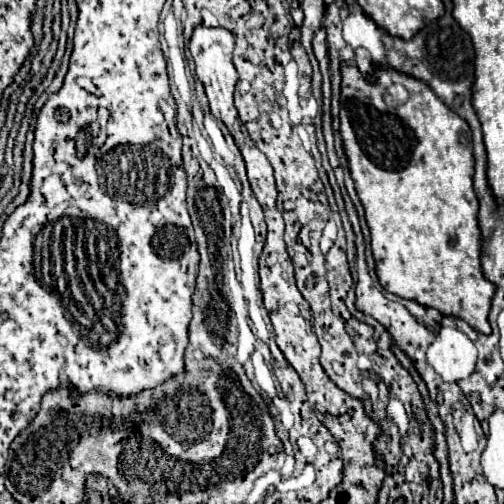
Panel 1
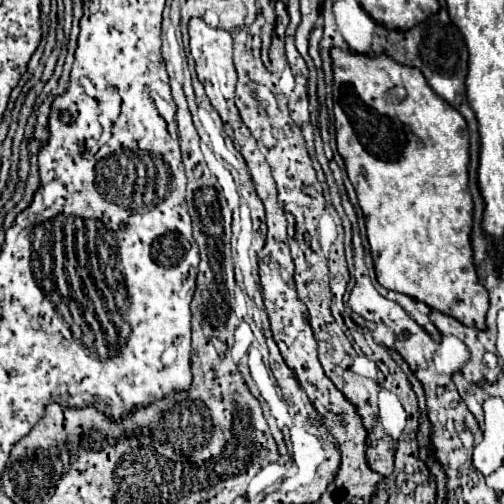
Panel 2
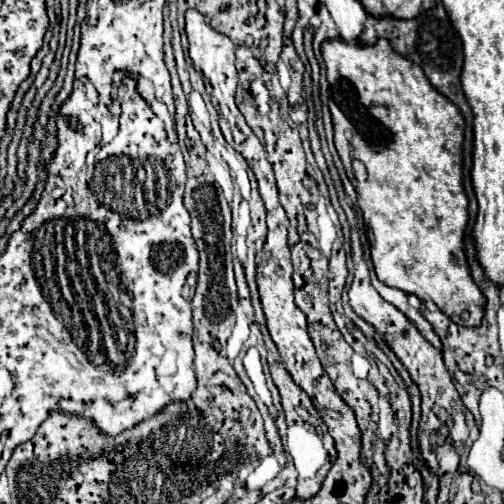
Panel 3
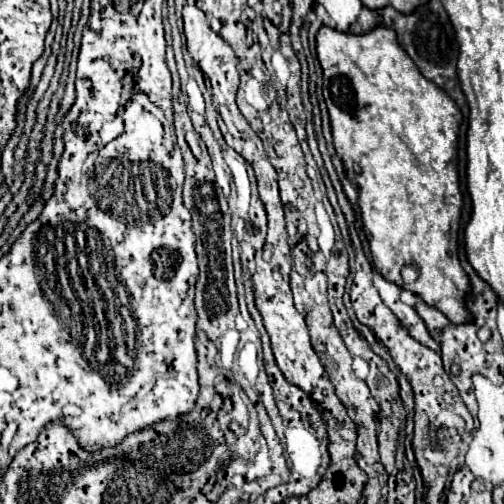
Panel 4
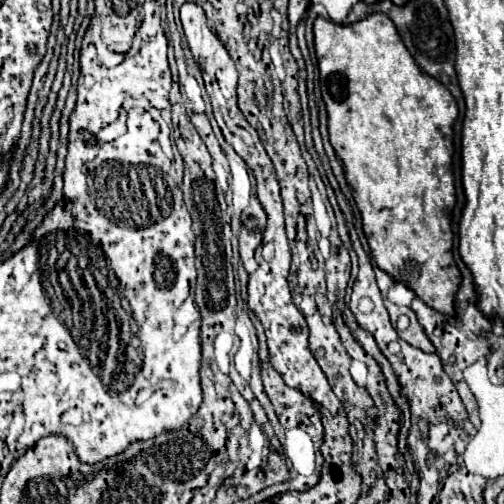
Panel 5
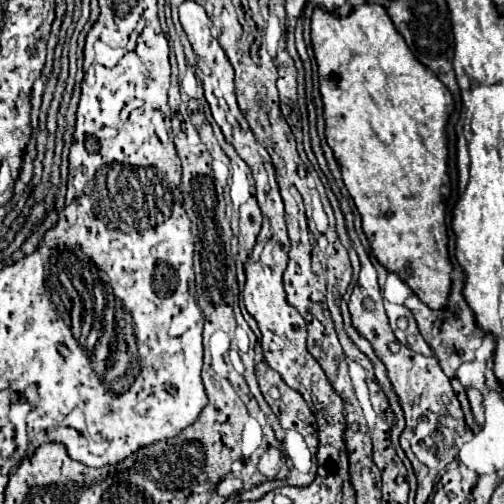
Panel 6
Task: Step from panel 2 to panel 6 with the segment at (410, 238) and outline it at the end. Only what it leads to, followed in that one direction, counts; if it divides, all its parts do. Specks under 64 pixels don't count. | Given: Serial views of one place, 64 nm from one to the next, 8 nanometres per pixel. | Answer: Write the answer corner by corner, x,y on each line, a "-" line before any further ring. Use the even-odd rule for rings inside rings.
380,4
354,6
344,18
316,8
312,14
312,48
320,74
326,142
362,216
362,230
372,254
386,270
398,274
426,306
440,310
448,302
452,284
444,202
450,196
446,120
454,106
452,96
438,76
410,52

